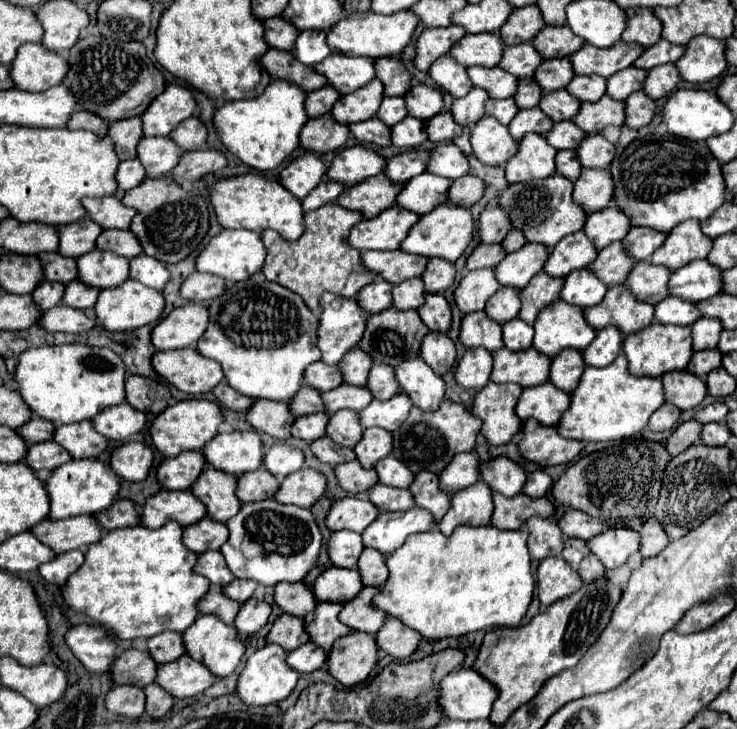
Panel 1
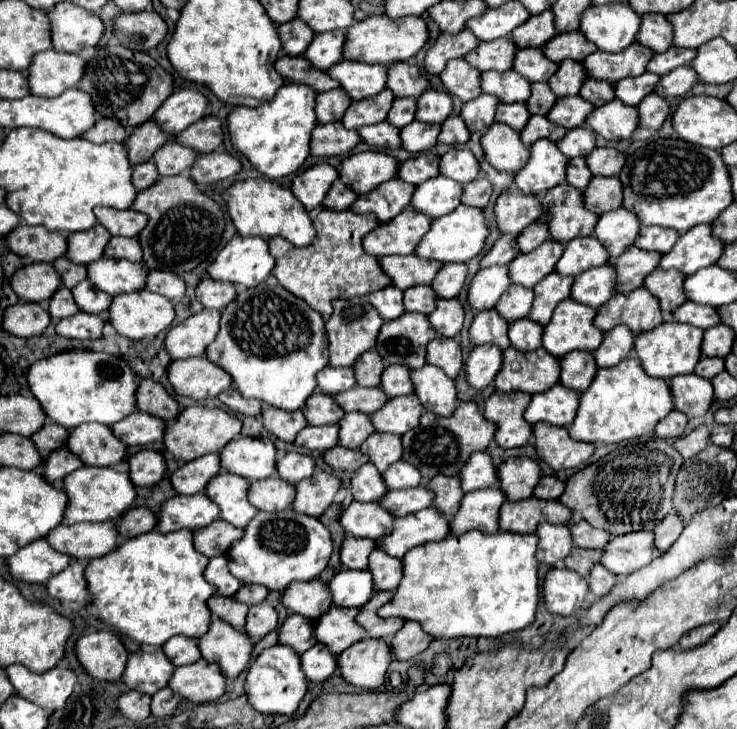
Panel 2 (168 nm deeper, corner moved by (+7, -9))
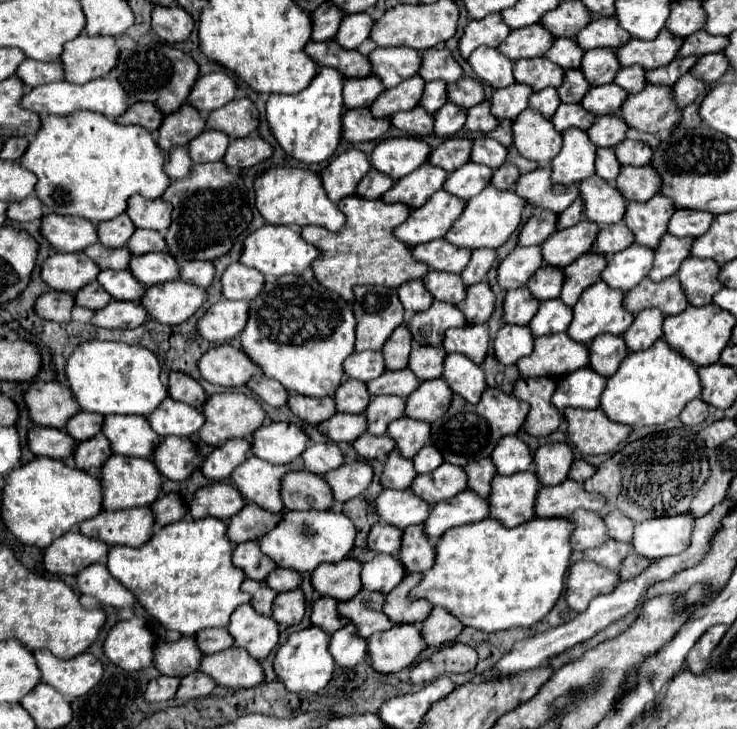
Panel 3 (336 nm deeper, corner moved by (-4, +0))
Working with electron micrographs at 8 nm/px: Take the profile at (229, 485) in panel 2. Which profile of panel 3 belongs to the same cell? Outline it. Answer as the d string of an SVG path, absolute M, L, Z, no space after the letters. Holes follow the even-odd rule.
M248 457L232 471L232 483L246 503L256 503L270 513L280 513L284 509L280 499L280 481L288 471L288 465L272 465L258 457Z

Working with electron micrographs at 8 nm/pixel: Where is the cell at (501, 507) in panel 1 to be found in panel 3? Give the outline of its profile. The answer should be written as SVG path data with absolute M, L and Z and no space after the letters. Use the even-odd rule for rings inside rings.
M566 479L556 487L540 487L534 503L536 517L568 517L574 509L600 511L604 499L598 493L586 493L580 483Z

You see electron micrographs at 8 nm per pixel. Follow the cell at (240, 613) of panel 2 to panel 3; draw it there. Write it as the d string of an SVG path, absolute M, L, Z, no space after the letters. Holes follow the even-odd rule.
M246 579L240 589L252 597L250 605L252 605L252 609L256 613L270 617L270 613L272 613L272 601L276 597L276 591L268 589L268 585L264 585L264 581L250 581L250 579Z

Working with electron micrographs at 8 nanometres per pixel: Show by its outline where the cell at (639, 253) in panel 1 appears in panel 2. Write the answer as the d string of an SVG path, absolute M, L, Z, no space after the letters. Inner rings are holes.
M643 226L639 238L635 240L635 246L643 250L657 250L667 254L675 246L679 236L681 234L677 234L677 230L665 230L661 226Z

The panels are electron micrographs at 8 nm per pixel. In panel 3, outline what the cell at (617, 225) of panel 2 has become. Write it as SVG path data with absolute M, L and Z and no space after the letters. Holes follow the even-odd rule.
M656 195L646 203L628 203L624 223L634 233L634 243L654 249L660 237L666 233L666 223L672 213L672 203Z

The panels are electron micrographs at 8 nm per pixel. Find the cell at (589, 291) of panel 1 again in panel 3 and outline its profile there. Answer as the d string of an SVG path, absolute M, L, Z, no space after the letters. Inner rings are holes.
M634 243L614 257L608 257L608 265L600 273L600 279L608 287L626 293L648 275L648 269L652 269L652 249Z

